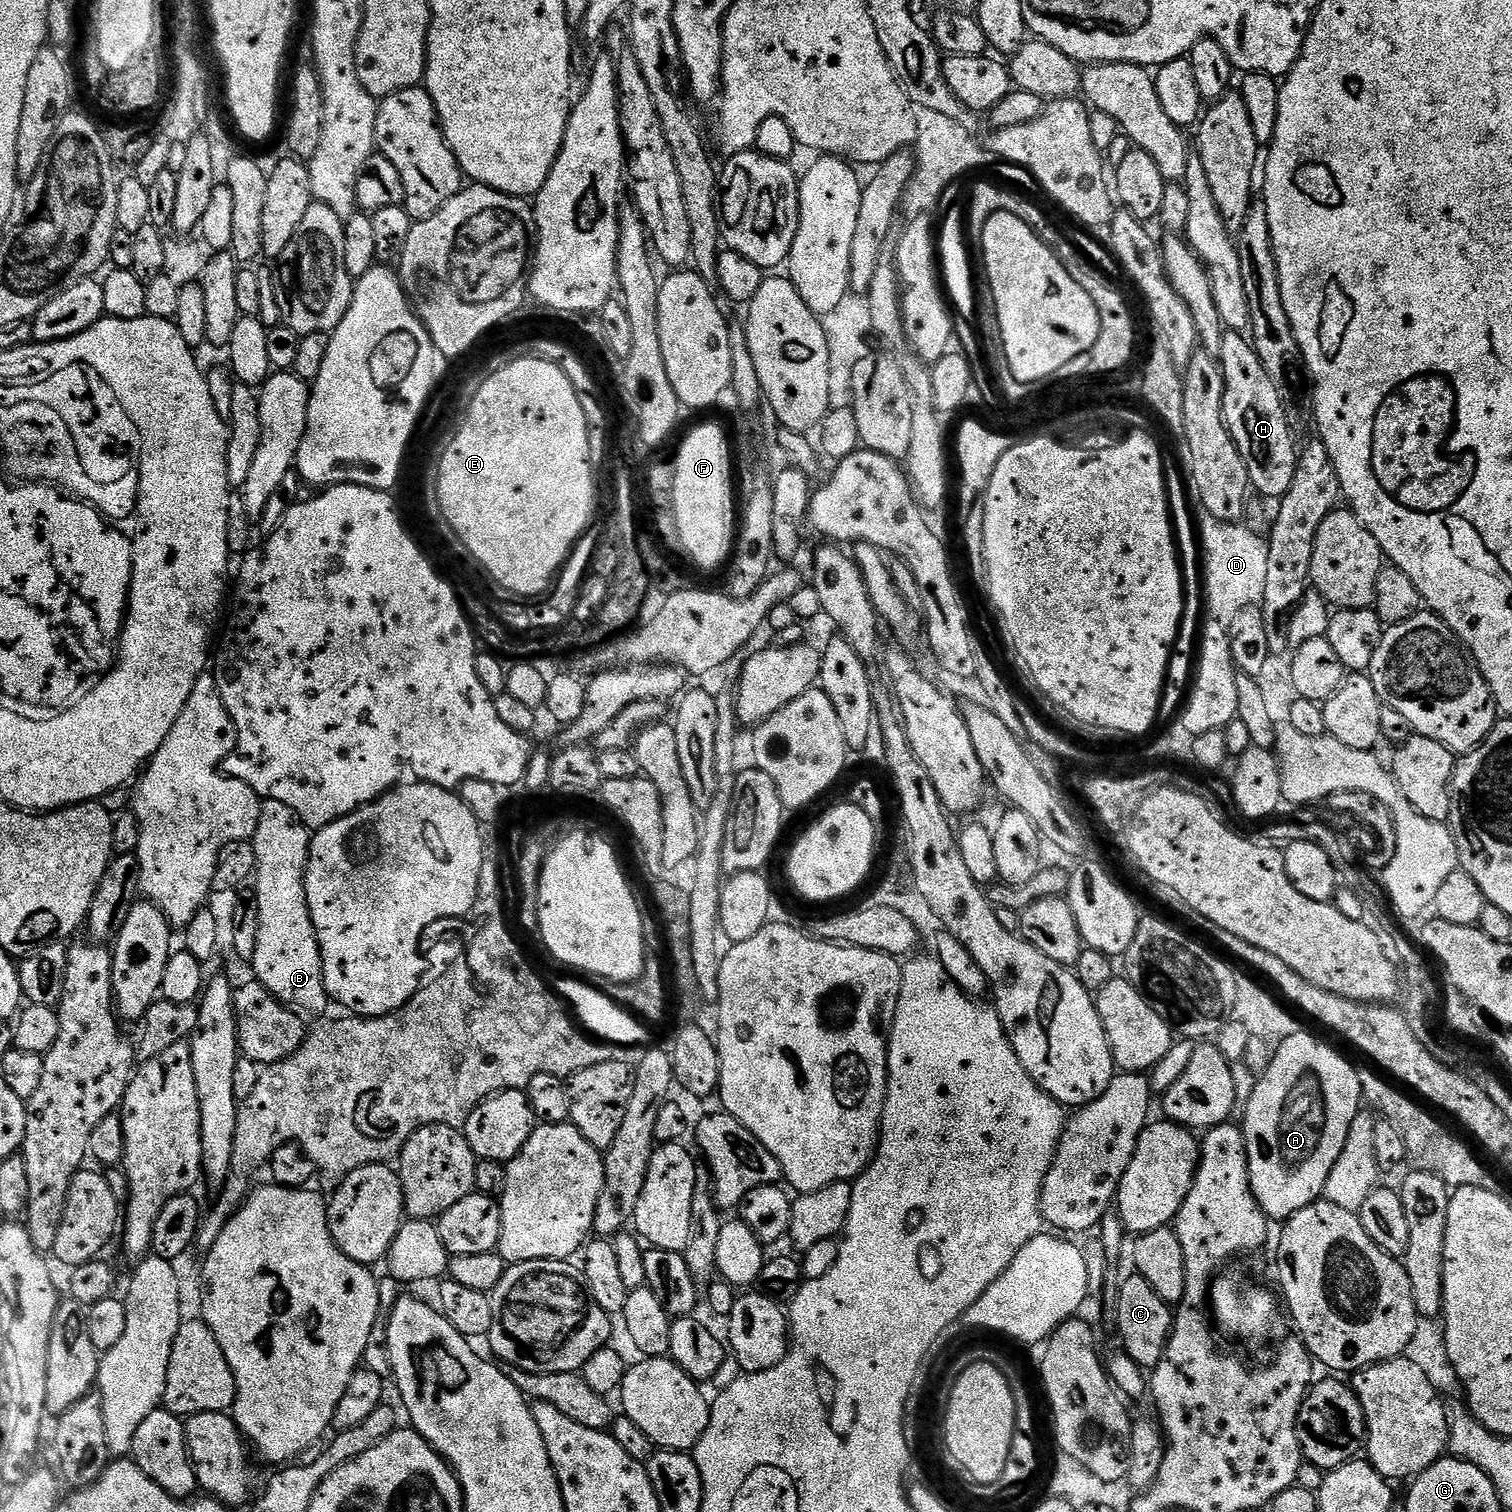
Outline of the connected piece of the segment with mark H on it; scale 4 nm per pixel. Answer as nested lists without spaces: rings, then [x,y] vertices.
[[[1225,331],[1218,363],[1223,370],[1223,410],[1227,428],[1246,462],[1253,491],[1278,500],[1288,492],[1296,473],[1298,446],[1290,430],[1286,398],[1270,378],[1251,341],[1241,331]]]

